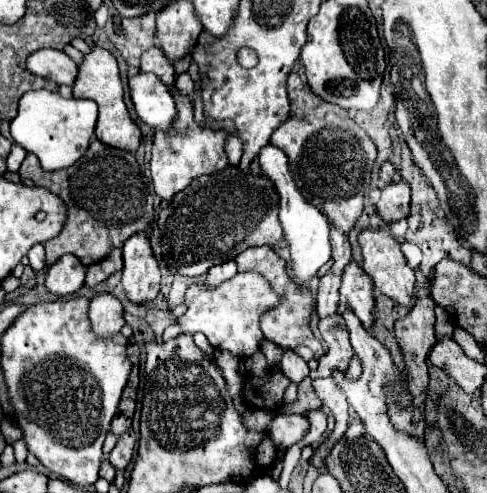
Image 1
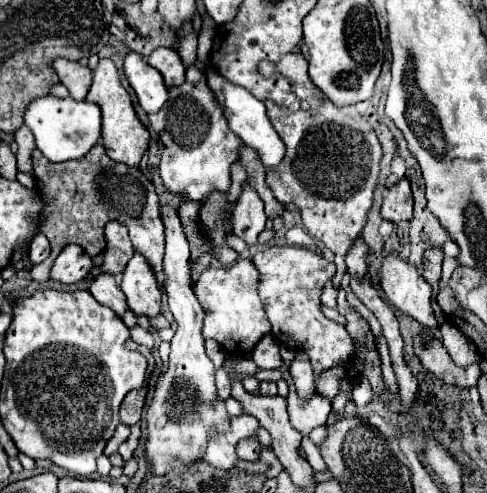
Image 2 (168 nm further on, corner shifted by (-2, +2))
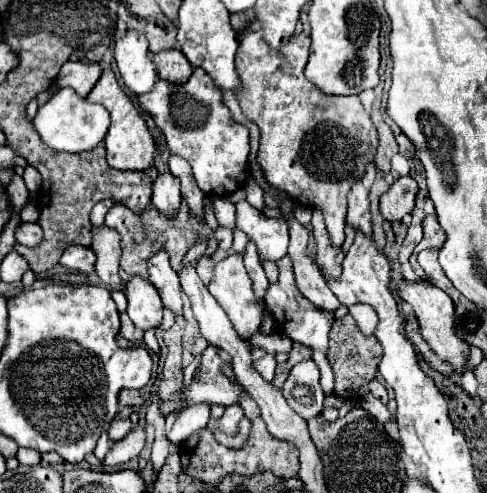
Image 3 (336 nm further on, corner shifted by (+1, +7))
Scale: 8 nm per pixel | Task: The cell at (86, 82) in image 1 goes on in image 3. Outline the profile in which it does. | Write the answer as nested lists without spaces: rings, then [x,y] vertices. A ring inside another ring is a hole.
[[[103,69],[97,85],[91,89],[87,95],[91,103],[101,103],[109,113],[111,113],[111,127],[105,137],[105,147],[107,147],[107,163],[113,165],[115,169],[133,169],[133,171],[145,171],[153,163],[153,153],[155,153],[155,139],[141,117],[141,113],[135,109],[133,101],[129,95],[121,89],[117,83],[115,75],[111,69]]]

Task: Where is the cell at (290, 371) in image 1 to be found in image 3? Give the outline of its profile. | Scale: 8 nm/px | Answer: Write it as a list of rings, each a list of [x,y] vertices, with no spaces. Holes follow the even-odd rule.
[[[311,359],[297,363],[289,371],[283,385],[283,397],[303,419],[317,417],[317,413],[323,409],[325,395],[319,385],[319,369]]]

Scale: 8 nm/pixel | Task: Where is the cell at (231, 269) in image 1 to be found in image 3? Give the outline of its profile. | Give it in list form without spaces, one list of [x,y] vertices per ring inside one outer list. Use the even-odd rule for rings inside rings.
[[[219,227],[219,229],[215,231],[215,239],[217,239],[217,247],[223,249],[223,251],[229,251],[231,245],[233,245],[233,233],[231,233],[231,229]]]

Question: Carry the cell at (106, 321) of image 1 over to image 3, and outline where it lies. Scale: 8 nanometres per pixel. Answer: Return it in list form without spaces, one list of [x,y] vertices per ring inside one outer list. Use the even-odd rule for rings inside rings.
[[[109,227],[93,229],[93,245],[91,249],[97,255],[95,261],[95,275],[107,285],[107,287],[117,287],[121,283],[119,277],[119,233],[115,233]]]

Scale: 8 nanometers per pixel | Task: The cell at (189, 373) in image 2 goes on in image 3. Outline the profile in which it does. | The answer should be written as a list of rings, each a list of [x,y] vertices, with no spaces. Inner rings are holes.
[[[167,173],[167,175],[159,175],[153,183],[153,199],[151,203],[157,207],[157,211],[171,219],[179,213],[181,207],[181,193],[179,193],[179,181]]]

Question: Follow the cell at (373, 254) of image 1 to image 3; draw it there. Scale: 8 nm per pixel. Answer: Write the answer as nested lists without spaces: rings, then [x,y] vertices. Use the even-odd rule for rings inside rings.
[[[401,281],[397,287],[397,293],[405,303],[409,303],[413,307],[415,317],[421,327],[421,335],[429,343],[429,347],[441,359],[451,363],[451,367],[457,369],[457,373],[463,373],[467,355],[469,355],[469,345],[455,335],[455,309],[453,309],[453,301],[447,297],[447,293],[443,293],[439,287],[435,287],[427,281]]]

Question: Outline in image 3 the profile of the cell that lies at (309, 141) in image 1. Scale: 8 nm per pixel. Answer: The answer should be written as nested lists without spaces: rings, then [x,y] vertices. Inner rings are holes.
[[[245,33],[239,39],[239,49],[235,57],[235,69],[243,83],[243,95],[239,97],[241,109],[247,119],[251,119],[259,131],[259,153],[257,161],[265,173],[265,179],[275,189],[285,191],[293,201],[323,211],[327,233],[331,243],[339,249],[345,241],[345,213],[347,213],[347,195],[355,181],[363,179],[367,167],[373,163],[377,153],[377,129],[363,109],[357,95],[349,97],[335,97],[321,93],[305,75],[303,67],[307,65],[311,39],[309,35],[293,35],[289,43],[281,49],[271,49],[261,39],[261,33]]]

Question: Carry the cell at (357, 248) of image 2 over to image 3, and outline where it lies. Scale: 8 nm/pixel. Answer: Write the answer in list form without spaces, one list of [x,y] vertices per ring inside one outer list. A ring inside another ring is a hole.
[[[357,181],[349,193],[349,211],[347,211],[347,223],[357,231],[365,233],[365,237],[371,237],[371,213],[369,213],[369,189],[363,185],[363,181]]]

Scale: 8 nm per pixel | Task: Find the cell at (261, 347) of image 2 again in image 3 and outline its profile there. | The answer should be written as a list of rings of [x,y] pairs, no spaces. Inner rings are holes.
[[[266,354],[261,359],[253,362],[254,368],[258,373],[266,380],[272,381],[275,376],[275,368],[277,362],[275,356],[272,354]]]

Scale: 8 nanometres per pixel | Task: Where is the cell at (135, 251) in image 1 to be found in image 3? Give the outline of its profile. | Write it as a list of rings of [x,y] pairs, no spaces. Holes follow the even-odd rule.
[[[133,275],[127,281],[125,295],[127,295],[127,303],[129,303],[127,315],[139,329],[147,331],[147,329],[159,327],[161,317],[163,317],[163,303],[151,281],[147,281],[139,275]]]

